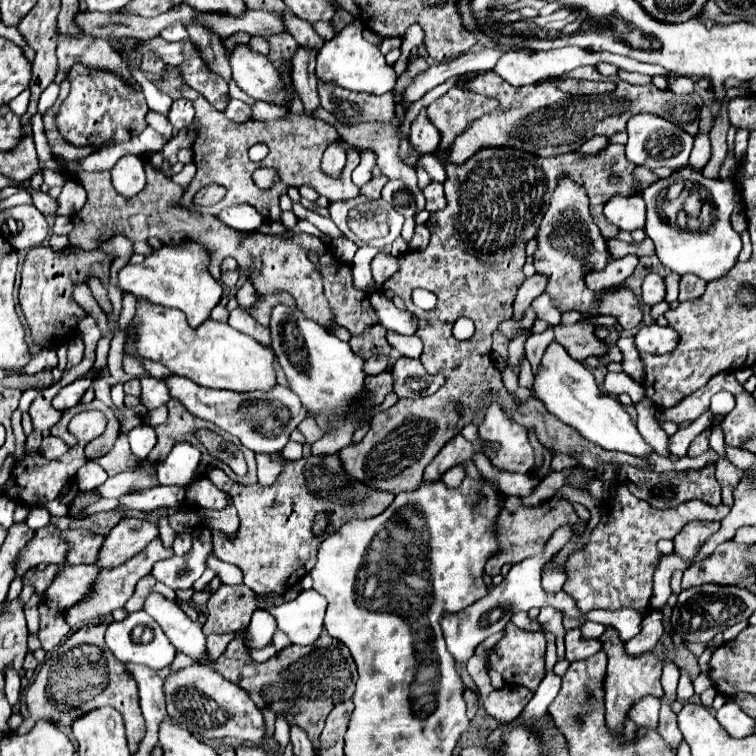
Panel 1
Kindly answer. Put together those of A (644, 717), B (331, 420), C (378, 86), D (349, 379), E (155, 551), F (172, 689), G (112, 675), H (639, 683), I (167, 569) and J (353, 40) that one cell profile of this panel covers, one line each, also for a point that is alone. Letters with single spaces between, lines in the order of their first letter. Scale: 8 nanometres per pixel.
A
B D
C J
E
F
G
H
I

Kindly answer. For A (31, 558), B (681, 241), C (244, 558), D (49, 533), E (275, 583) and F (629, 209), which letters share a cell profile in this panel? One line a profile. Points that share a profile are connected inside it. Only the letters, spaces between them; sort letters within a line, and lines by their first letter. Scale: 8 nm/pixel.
A D
B
C E
F

